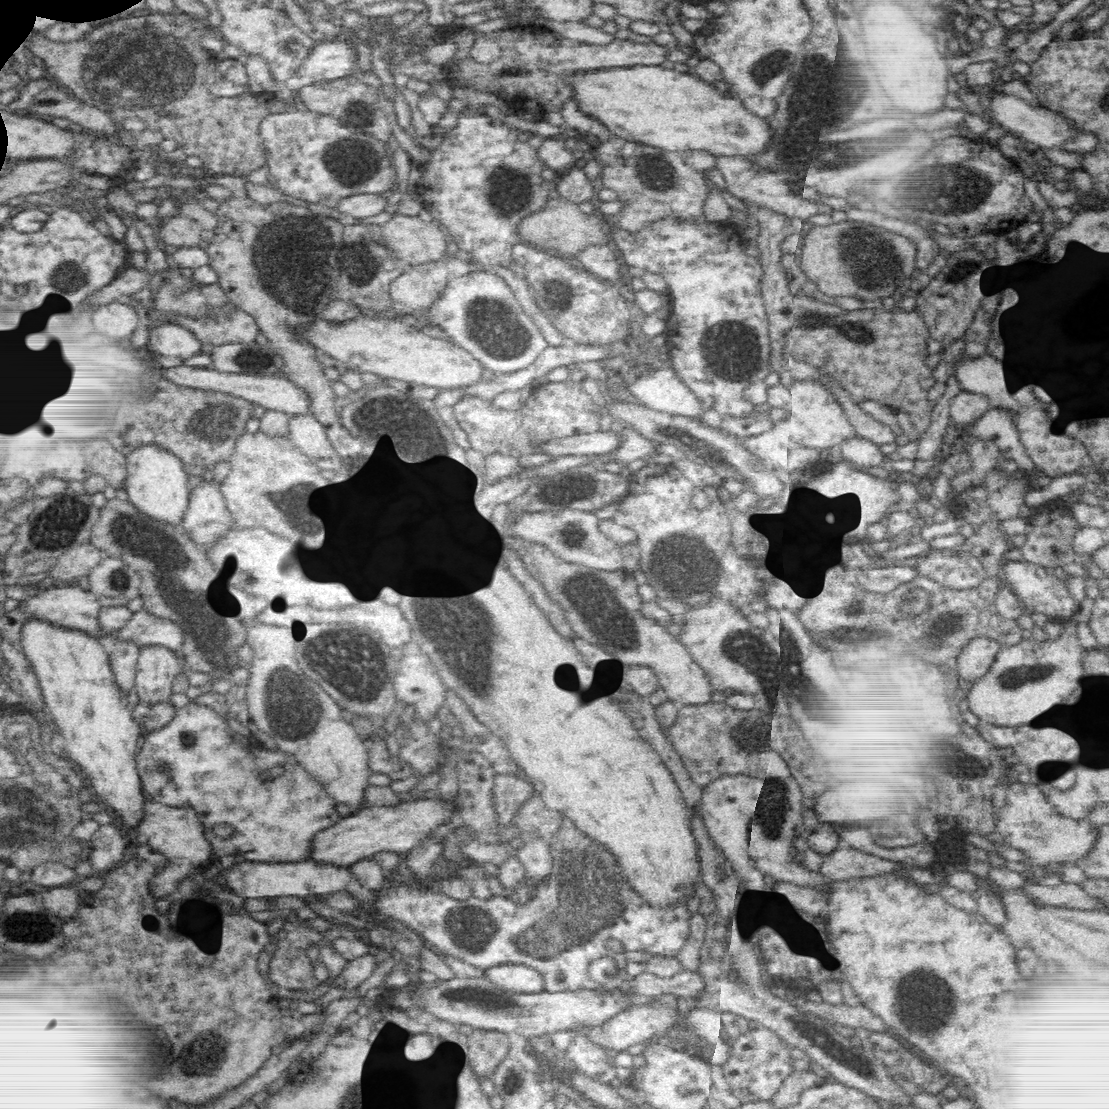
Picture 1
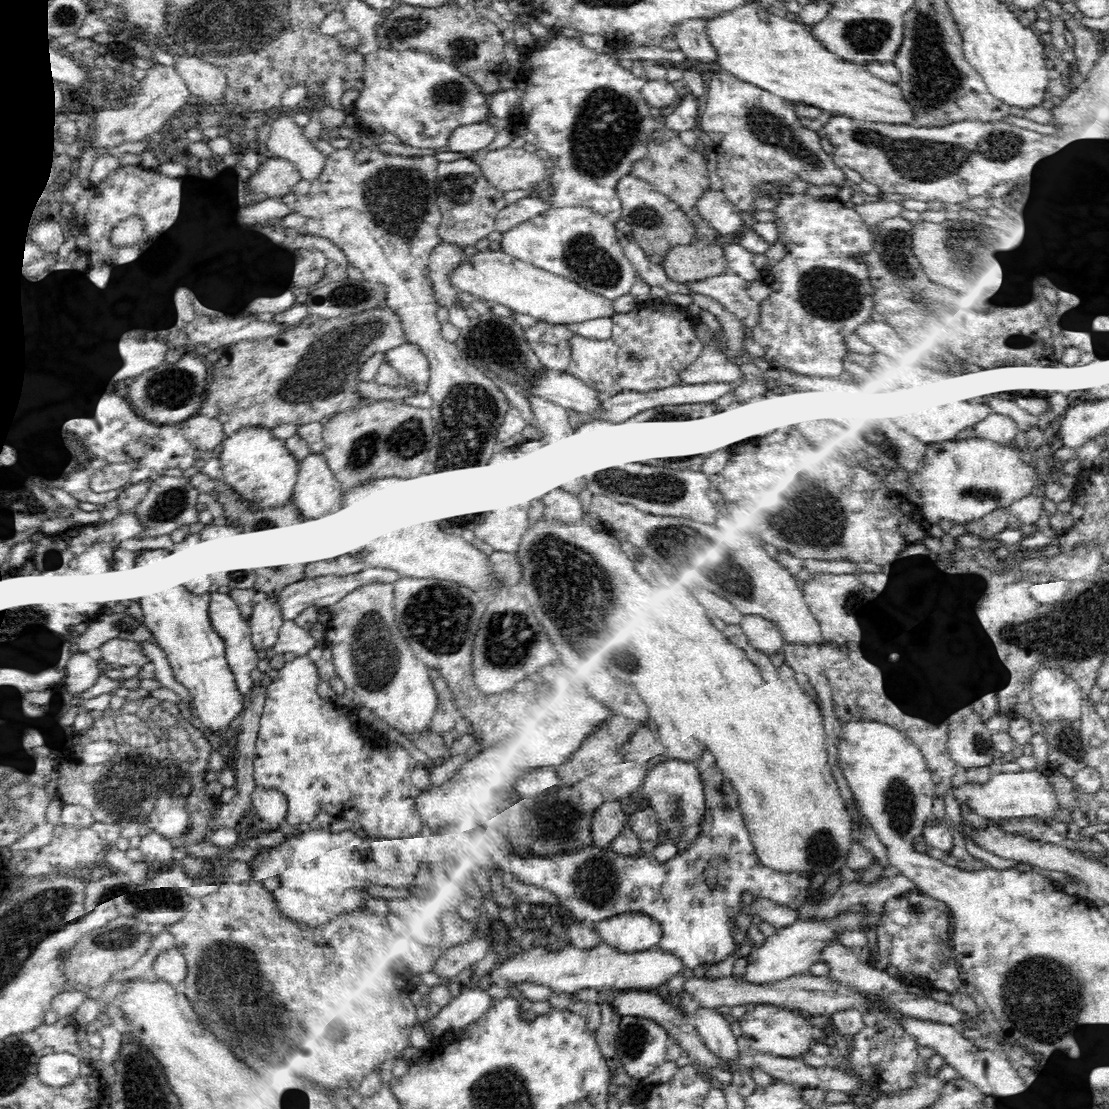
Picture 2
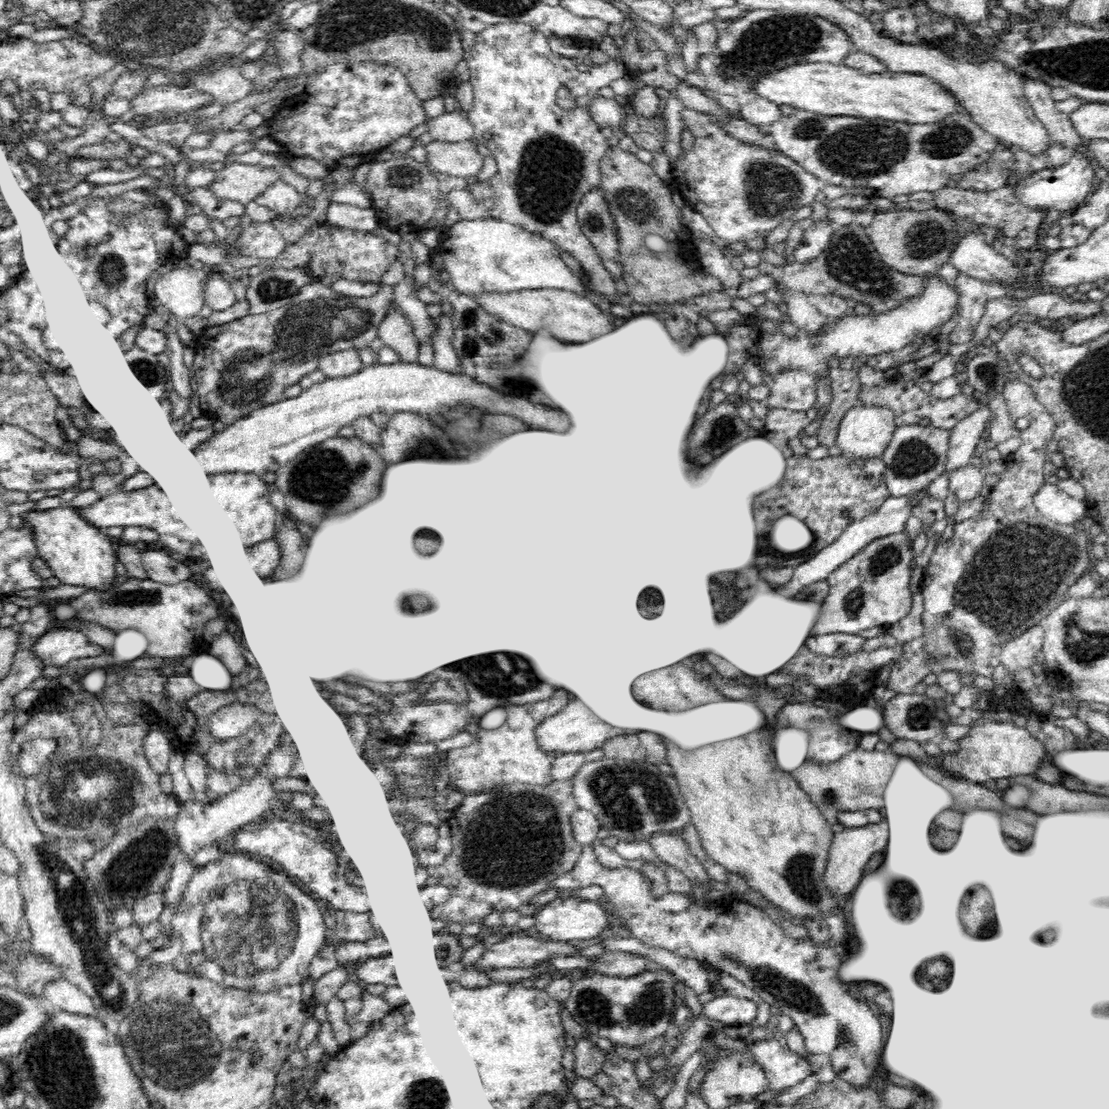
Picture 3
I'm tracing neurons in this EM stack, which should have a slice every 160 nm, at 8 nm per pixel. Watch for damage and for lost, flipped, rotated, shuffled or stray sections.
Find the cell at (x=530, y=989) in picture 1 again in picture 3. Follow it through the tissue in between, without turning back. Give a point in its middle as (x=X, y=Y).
(x=568, y=918)

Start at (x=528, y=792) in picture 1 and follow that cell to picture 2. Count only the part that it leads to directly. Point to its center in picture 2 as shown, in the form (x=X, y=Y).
(x=542, y=820)

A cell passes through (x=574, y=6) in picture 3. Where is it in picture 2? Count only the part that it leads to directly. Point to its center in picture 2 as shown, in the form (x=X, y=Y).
(x=691, y=39)

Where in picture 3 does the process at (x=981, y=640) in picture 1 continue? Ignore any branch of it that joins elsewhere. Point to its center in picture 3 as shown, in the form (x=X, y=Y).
(x=1018, y=656)

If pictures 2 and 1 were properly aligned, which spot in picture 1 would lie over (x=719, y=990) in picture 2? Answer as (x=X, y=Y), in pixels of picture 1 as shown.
(x=599, y=1034)

